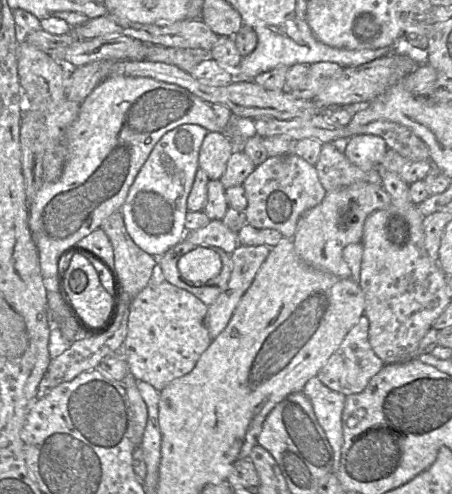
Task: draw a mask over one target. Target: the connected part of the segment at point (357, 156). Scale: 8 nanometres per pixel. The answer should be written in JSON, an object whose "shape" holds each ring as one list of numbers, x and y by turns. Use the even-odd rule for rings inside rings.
{"shape":[[370,134,354,135,348,139,344,154,363,171,379,167,388,148,383,138]]}

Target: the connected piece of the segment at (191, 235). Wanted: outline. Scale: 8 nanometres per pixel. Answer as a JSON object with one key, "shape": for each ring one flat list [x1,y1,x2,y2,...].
{"shape":[[210,220,205,227,186,231,183,240,196,246,218,247,229,255,240,245,238,234,224,225,222,220]]}

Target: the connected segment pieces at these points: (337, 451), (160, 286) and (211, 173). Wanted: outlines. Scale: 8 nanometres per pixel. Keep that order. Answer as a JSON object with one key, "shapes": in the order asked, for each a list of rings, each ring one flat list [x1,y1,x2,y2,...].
{"shapes":[[[317,376,307,381,303,393,311,401,317,420,332,447,333,471,337,475,343,445,342,413,346,396,328,388]],[[156,276,130,302,127,334,121,352,130,374,137,381,150,384,158,392,174,379,188,374,213,341,206,326,207,313,208,306,196,296]],[[209,132,199,151,198,163,210,180,219,180,232,154,232,144,226,133]]]}

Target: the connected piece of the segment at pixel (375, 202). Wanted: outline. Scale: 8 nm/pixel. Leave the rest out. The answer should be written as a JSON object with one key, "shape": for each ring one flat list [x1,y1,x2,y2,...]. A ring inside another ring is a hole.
{"shape":[[358,182,325,195,320,204,303,213,294,237,295,251,307,265,341,278,351,278,351,270,343,258,344,248,361,243,364,223,369,215,390,205,390,195,382,185]]}

